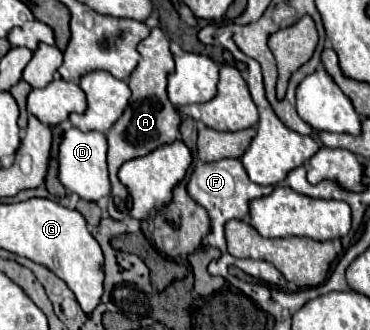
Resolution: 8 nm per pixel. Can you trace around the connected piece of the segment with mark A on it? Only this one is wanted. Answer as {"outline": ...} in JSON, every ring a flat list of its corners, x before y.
{"outline":[[159,26,151,30,151,34,139,44,139,54,141,60,135,66,135,72,129,76,129,88,131,88,131,100,129,106,125,108,123,116,111,126,107,132,107,142,109,142,109,152,107,152,107,166,109,166,109,176,111,176,111,196,109,196,109,216,115,220,123,220,129,216,131,208,131,198,125,190,125,186,117,178,117,170,125,160,145,156,157,146,165,142,179,140,179,114,175,112,175,106,167,98,167,74,173,70,173,56,169,52,169,42]]}

